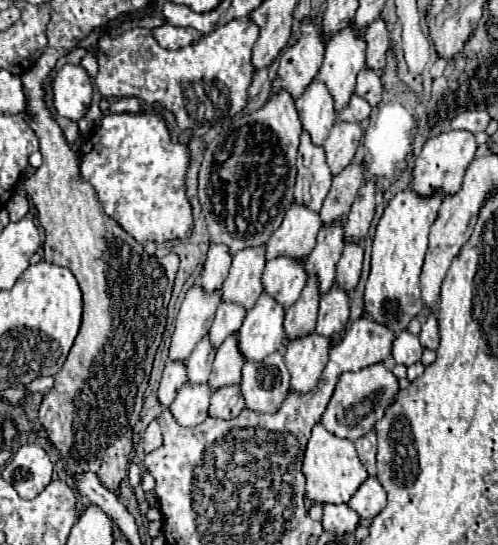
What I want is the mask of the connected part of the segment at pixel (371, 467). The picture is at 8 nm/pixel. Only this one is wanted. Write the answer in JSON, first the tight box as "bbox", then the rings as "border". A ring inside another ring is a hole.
{"bbox":[355,433,377,477],"border":[[[367,433],[365,437],[357,439],[355,441],[355,447],[357,447],[357,453],[359,453],[359,459],[361,463],[365,465],[367,473],[371,477],[377,475],[377,469],[375,469],[375,449],[377,449],[377,439],[375,439],[375,433]]]}

